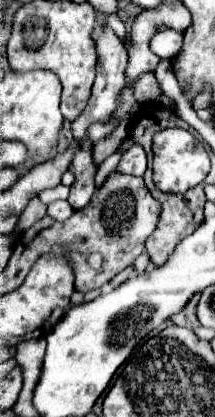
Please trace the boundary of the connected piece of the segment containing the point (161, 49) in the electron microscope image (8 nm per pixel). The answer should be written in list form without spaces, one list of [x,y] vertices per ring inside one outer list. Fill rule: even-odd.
[[[164,30],[164,32],[158,32],[152,42],[150,42],[150,48],[156,56],[160,58],[166,58],[166,60],[172,60],[176,54],[178,54],[178,48],[182,48],[182,32],[178,30]]]

